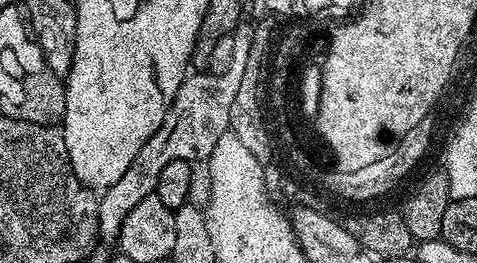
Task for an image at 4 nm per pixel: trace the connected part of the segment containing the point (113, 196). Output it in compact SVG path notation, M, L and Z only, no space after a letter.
M242 21L231 36L233 52L229 57L229 68L219 75L190 74L181 82L179 93L175 93L169 111L163 117L163 125L145 142L143 149L135 153L135 161L127 165L127 173L115 181L115 185L104 188L100 192L97 205L97 234L102 240L116 240L121 231L123 221L127 221L127 213L143 201L143 197L154 194L157 190L157 178L160 171L171 161L208 160L211 149L215 149L219 137L229 130L228 118L235 93L245 71L250 70L249 54L255 51L253 44L254 24Z

